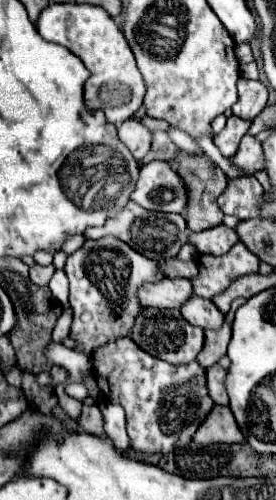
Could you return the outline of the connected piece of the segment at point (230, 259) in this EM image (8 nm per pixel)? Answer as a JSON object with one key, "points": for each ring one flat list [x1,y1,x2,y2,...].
{"points":[[237,242,225,256,207,256,201,254,197,258,199,274,191,280,193,294,201,298,213,298,223,292,231,280,243,274,257,272,259,258,245,248,245,244]]}

